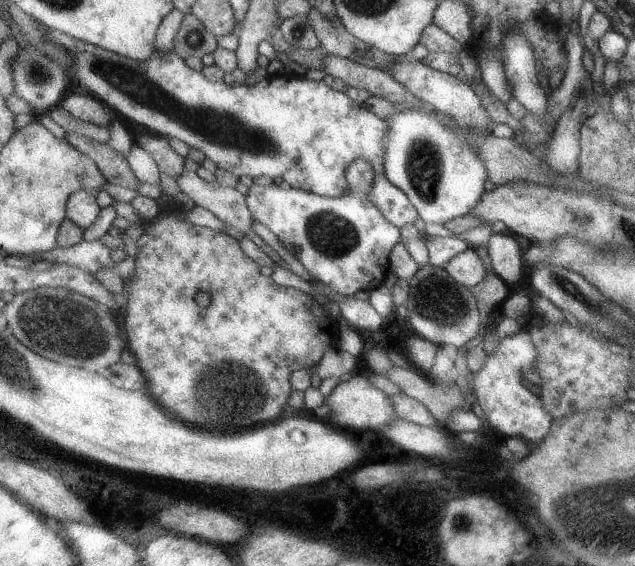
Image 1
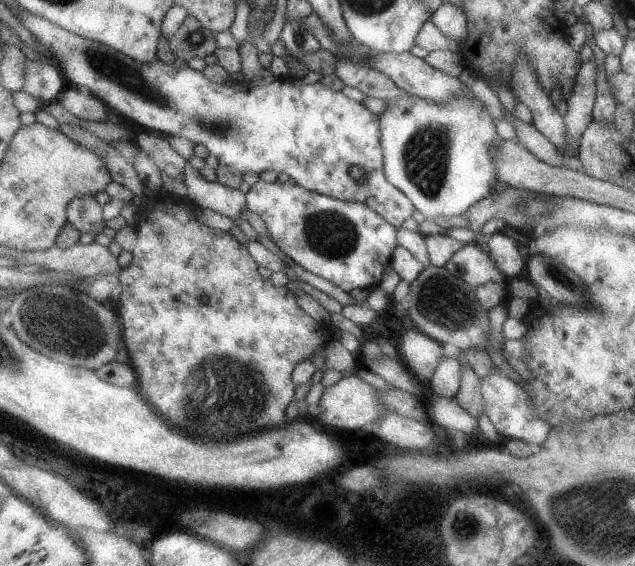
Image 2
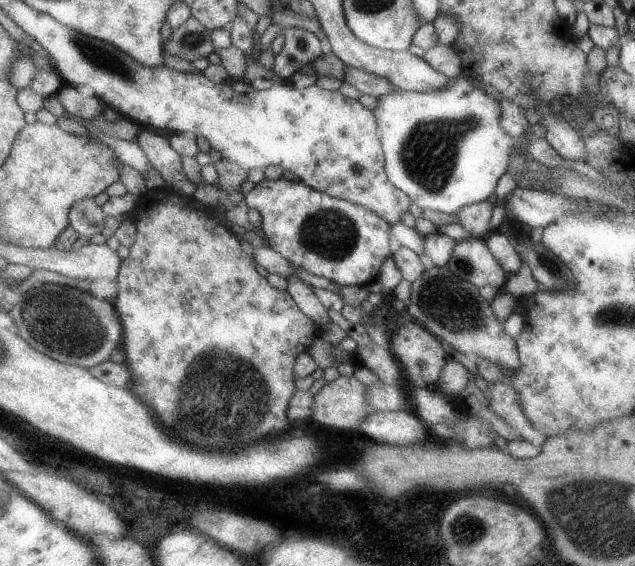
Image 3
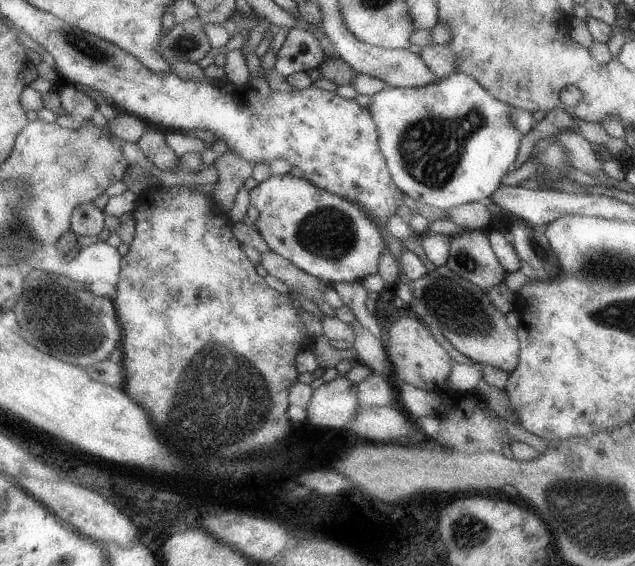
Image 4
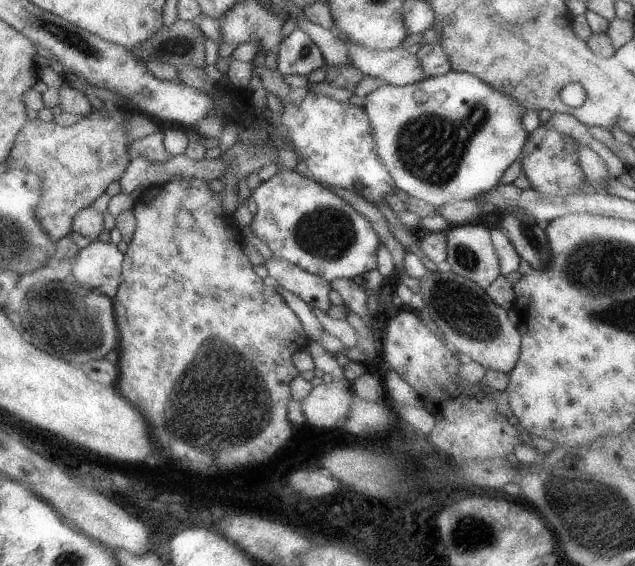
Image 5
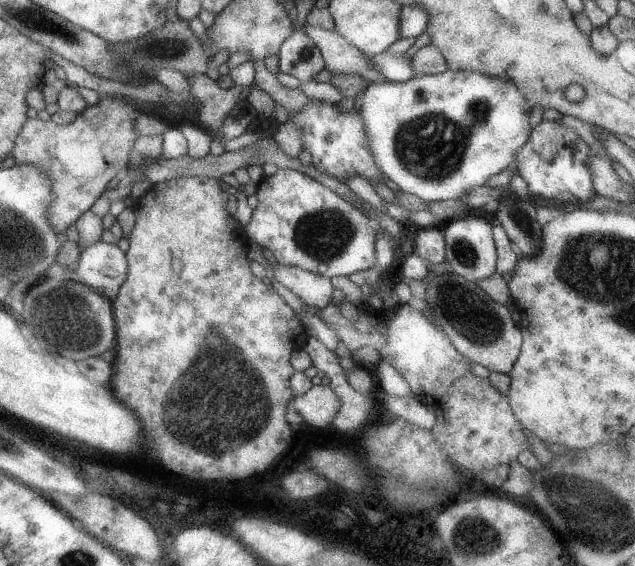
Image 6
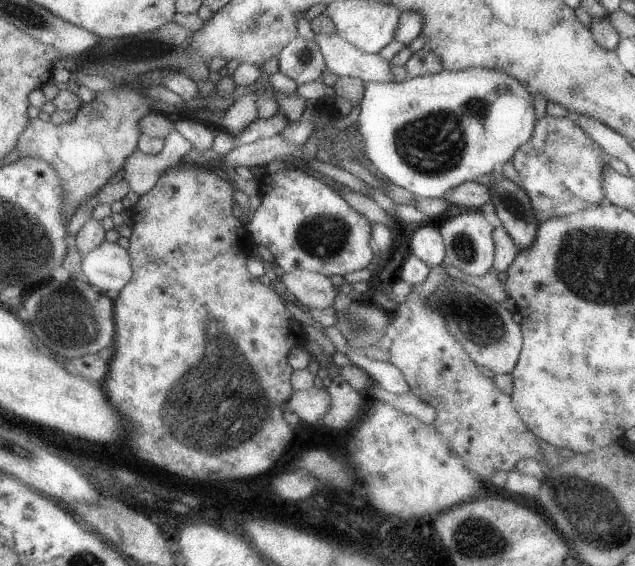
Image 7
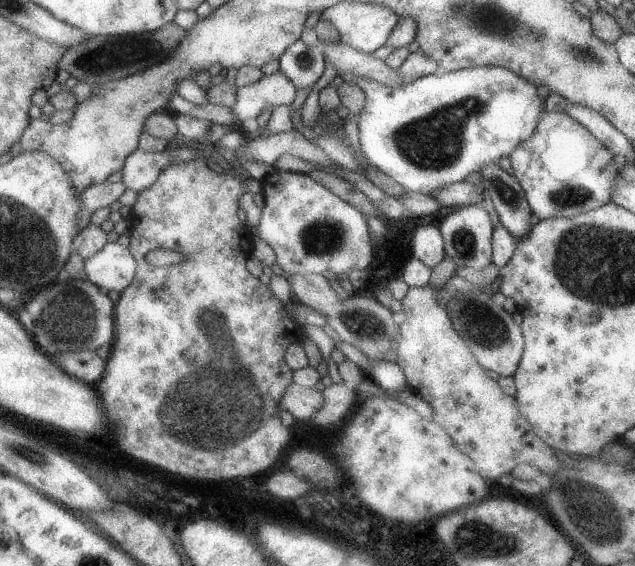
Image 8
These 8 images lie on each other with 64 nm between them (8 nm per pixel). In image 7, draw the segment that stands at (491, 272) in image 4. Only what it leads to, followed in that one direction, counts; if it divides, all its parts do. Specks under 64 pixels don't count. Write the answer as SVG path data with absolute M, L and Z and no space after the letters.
M459 209L454 218L440 222L441 233L445 242L445 259L448 265L456 266L460 272L470 276L484 276L493 266L495 244L492 238L493 227L488 223L482 209Z

